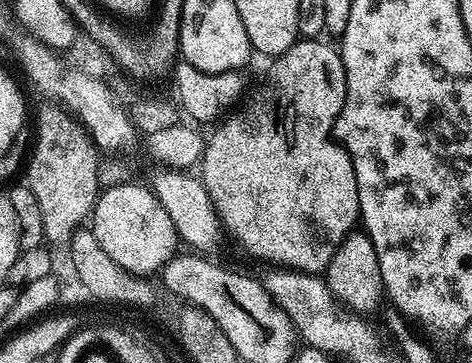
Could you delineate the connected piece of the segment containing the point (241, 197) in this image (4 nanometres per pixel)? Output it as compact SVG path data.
M297 40L275 58L269 64L272 66L264 86L215 126L202 158L204 186L227 232L229 229L250 252L276 261L272 263L277 266L317 275L327 270L334 251L360 221L354 163L344 146L334 139L336 120L346 103L344 60L335 44L327 45L324 41Z

